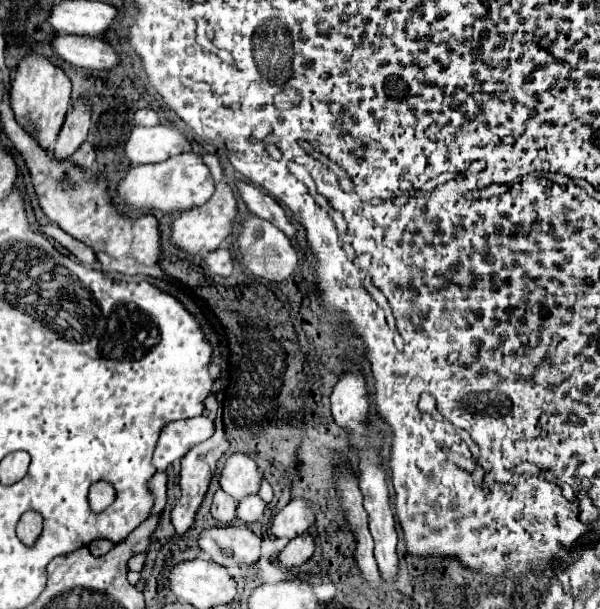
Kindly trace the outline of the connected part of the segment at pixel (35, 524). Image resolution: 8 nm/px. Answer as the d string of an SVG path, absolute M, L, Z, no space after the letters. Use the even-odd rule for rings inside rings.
M36 511L24 513L16 525L16 535L18 539L27 546L34 544L43 530L43 517Z

